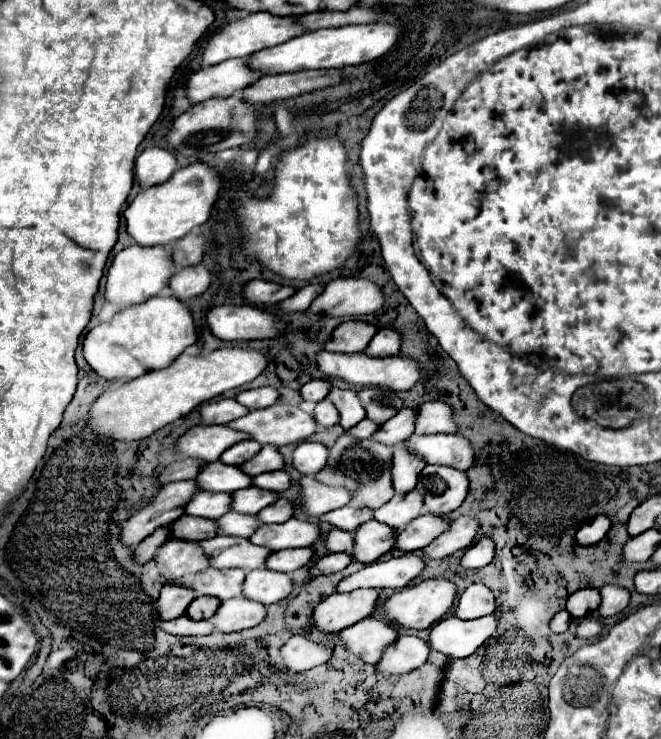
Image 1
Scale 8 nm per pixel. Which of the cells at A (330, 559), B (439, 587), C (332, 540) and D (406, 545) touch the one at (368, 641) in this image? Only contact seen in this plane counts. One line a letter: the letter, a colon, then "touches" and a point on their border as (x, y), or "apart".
A: apart
B: touches (389, 622)
C: apart
D: apart

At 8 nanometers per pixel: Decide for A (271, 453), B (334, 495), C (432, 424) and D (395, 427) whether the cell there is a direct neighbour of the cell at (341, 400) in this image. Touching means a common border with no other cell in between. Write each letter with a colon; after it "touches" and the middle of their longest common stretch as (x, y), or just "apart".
A: apart
B: apart
C: apart
D: apart

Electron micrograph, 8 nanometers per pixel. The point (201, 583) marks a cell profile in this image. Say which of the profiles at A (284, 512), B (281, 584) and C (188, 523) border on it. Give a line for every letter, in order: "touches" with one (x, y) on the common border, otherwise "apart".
A: apart
B: touches (243, 583)
C: apart

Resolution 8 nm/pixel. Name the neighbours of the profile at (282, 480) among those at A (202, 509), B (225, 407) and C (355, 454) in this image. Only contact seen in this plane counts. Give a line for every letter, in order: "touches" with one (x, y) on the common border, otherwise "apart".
A: apart
B: apart
C: apart

